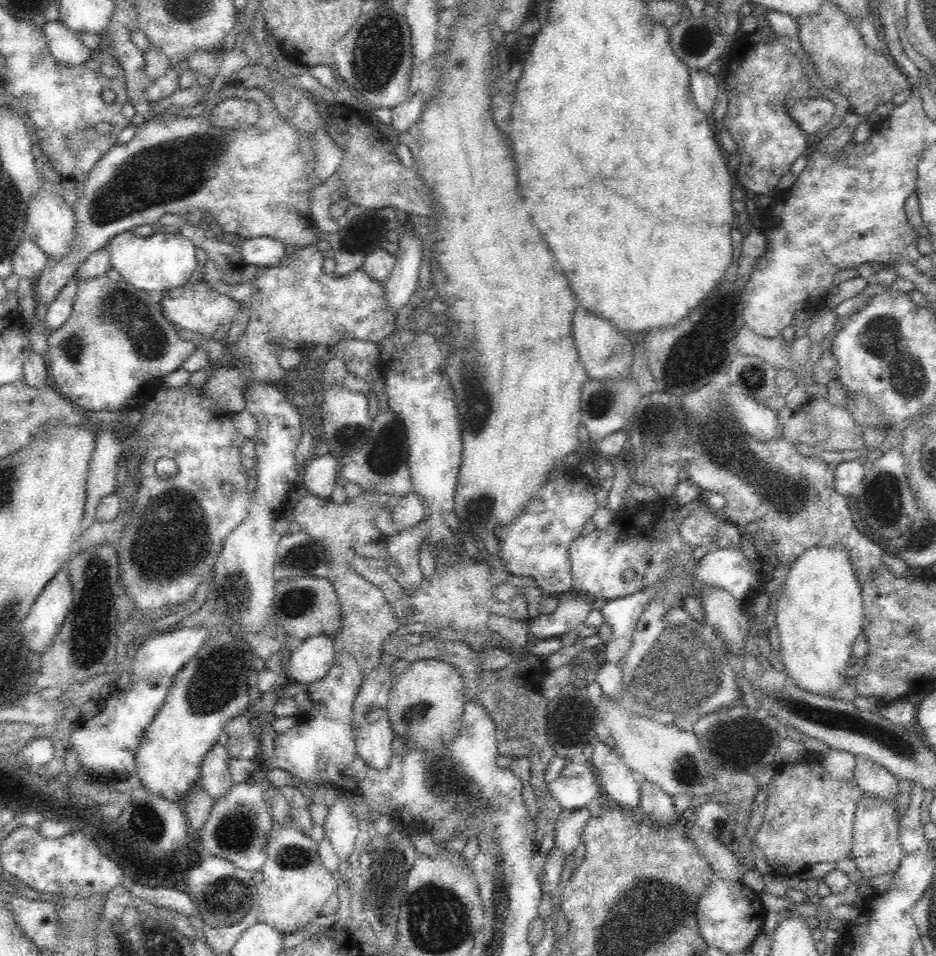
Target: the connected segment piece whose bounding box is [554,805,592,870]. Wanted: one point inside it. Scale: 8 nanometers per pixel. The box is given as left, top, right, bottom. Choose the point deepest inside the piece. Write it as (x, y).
(570, 825)

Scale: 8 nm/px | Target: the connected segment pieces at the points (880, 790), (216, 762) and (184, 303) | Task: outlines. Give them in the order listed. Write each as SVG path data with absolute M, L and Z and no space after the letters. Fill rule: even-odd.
M856 756L857 764L854 769L853 779L863 793L878 796L888 800L895 800L898 794L898 782L902 778L888 772L887 768L872 762L869 759Z
M216 743L202 762L199 782L215 801L224 798L235 786L229 771L230 760L225 746Z
M196 280L196 282L188 282L178 288L168 289L168 292L162 294L160 304L165 317L176 328L208 338L218 337L224 332L236 312L240 311L241 306L240 302L232 299L229 295L221 294L204 280Z

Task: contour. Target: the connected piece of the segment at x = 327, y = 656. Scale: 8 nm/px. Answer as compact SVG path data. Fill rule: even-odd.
M312 636L292 653L288 669L283 672L287 681L310 685L328 675L336 663L334 640L328 636Z

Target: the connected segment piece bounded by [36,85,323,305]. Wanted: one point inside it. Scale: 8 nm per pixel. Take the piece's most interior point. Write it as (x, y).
(255, 182)

